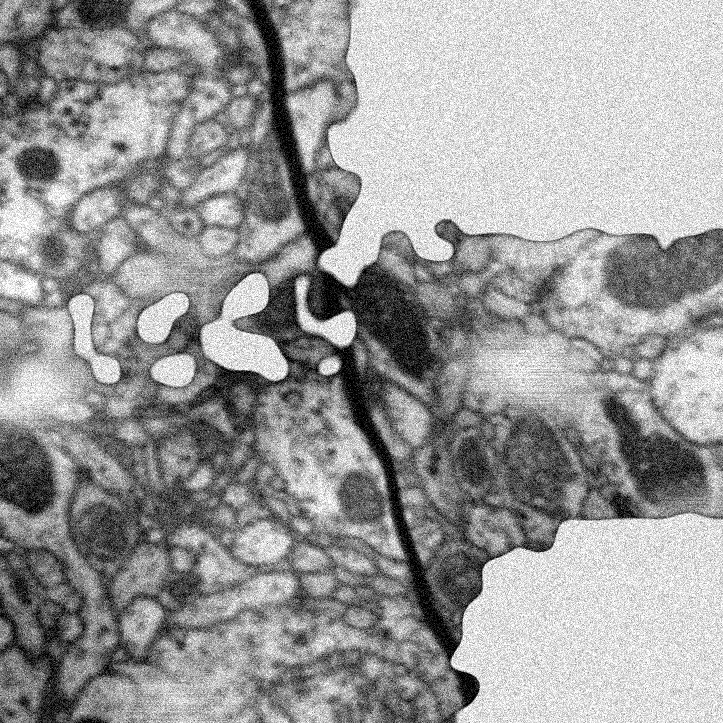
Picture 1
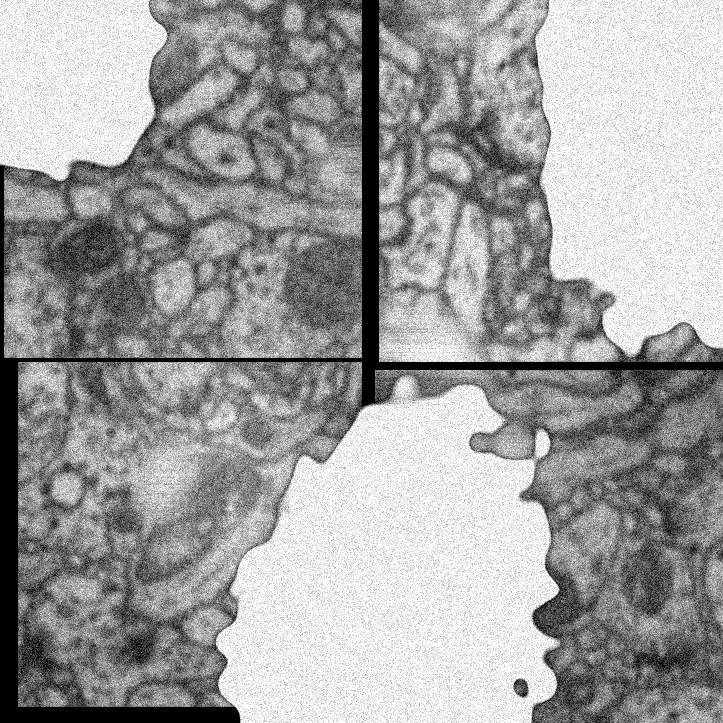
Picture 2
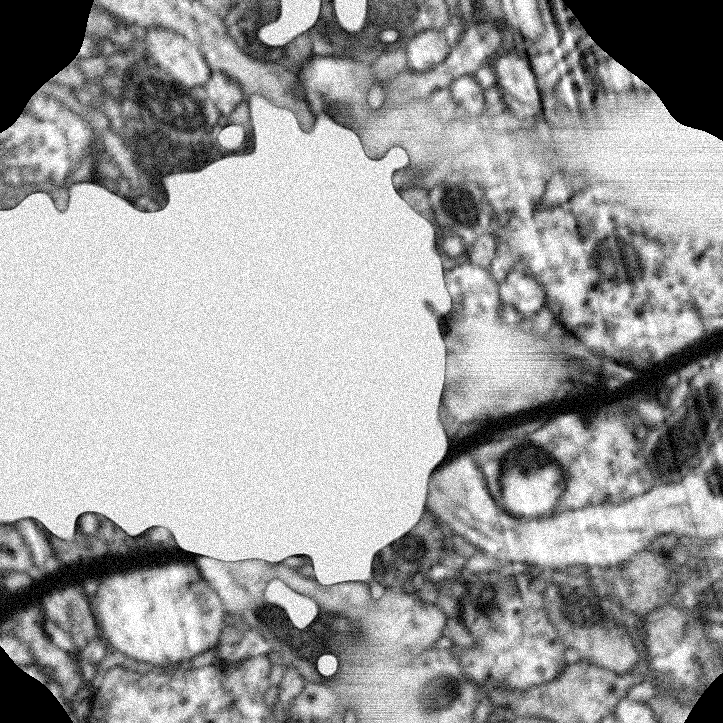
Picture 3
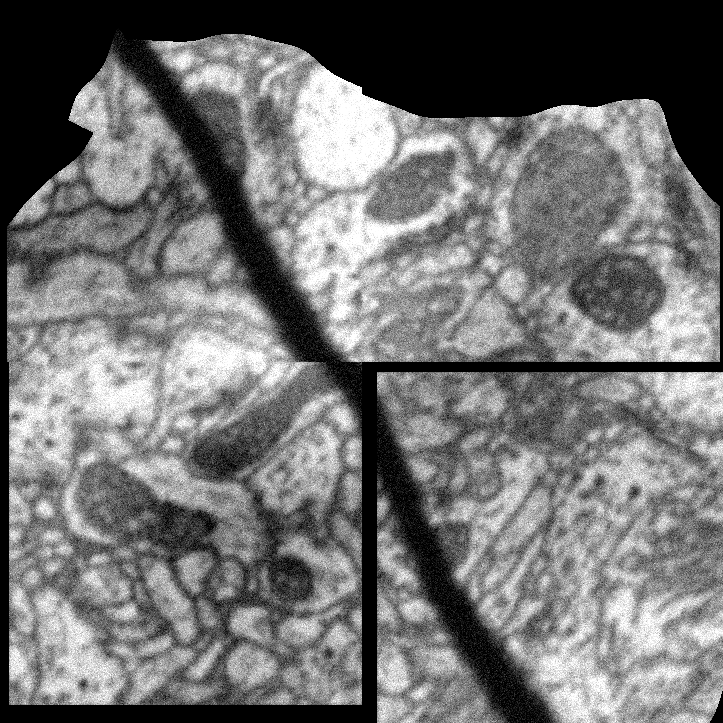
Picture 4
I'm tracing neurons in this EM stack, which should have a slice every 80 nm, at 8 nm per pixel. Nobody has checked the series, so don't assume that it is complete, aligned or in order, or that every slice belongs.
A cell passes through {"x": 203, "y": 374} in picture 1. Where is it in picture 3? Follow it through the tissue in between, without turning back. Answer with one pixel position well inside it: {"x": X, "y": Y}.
{"x": 342, "y": 95}

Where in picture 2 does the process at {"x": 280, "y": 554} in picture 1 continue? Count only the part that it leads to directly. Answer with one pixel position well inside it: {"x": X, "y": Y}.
{"x": 174, "y": 283}

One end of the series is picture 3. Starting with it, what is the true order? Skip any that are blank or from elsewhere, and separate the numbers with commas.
3, 2, 4, 1

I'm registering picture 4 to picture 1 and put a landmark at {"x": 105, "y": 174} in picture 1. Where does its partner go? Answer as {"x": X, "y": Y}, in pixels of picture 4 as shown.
{"x": 129, "y": 685}

